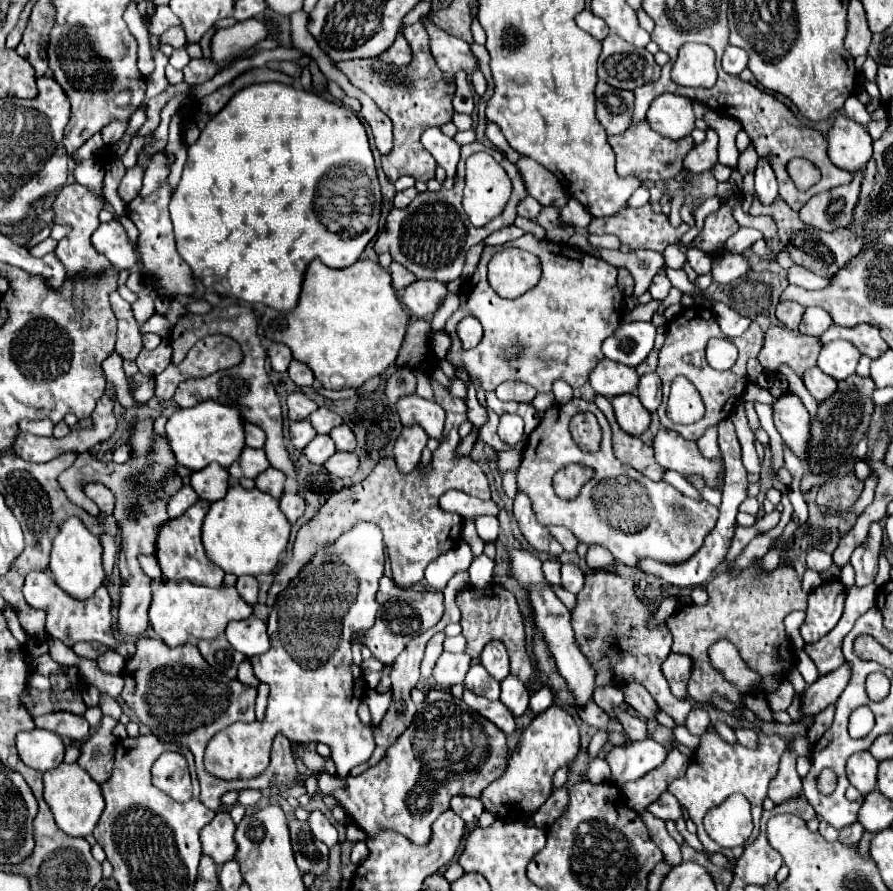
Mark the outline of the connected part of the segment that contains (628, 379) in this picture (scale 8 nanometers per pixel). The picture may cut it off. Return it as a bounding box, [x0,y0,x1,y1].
[590,359,640,399]

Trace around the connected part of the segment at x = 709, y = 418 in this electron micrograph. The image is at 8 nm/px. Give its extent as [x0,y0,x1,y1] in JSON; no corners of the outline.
[658,305,762,439]

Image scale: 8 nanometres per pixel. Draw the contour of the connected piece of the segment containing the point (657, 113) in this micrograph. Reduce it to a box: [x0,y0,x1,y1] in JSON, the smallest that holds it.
[646,93,694,139]

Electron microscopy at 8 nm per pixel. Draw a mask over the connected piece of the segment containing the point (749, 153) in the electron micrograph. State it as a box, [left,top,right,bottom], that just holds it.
[738,145,758,177]

